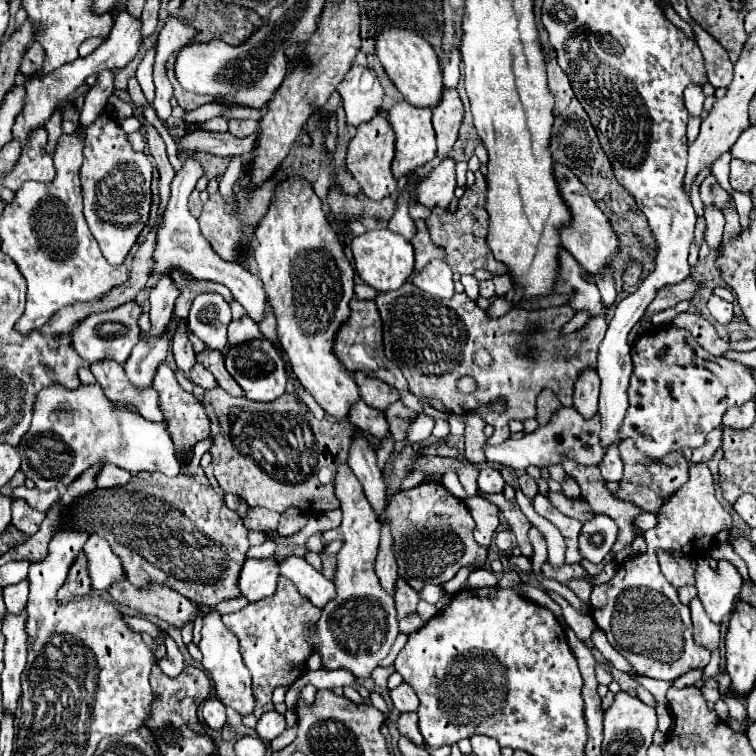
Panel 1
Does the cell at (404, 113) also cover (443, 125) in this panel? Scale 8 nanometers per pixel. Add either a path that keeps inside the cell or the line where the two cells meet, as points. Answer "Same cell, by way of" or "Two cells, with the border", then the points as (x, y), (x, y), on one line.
Two cells, with the border (415, 174), (415, 172), (420, 167), (425, 166), (426, 163), (432, 161), (432, 159), (436, 156), (437, 139), (433, 128), (432, 108)

